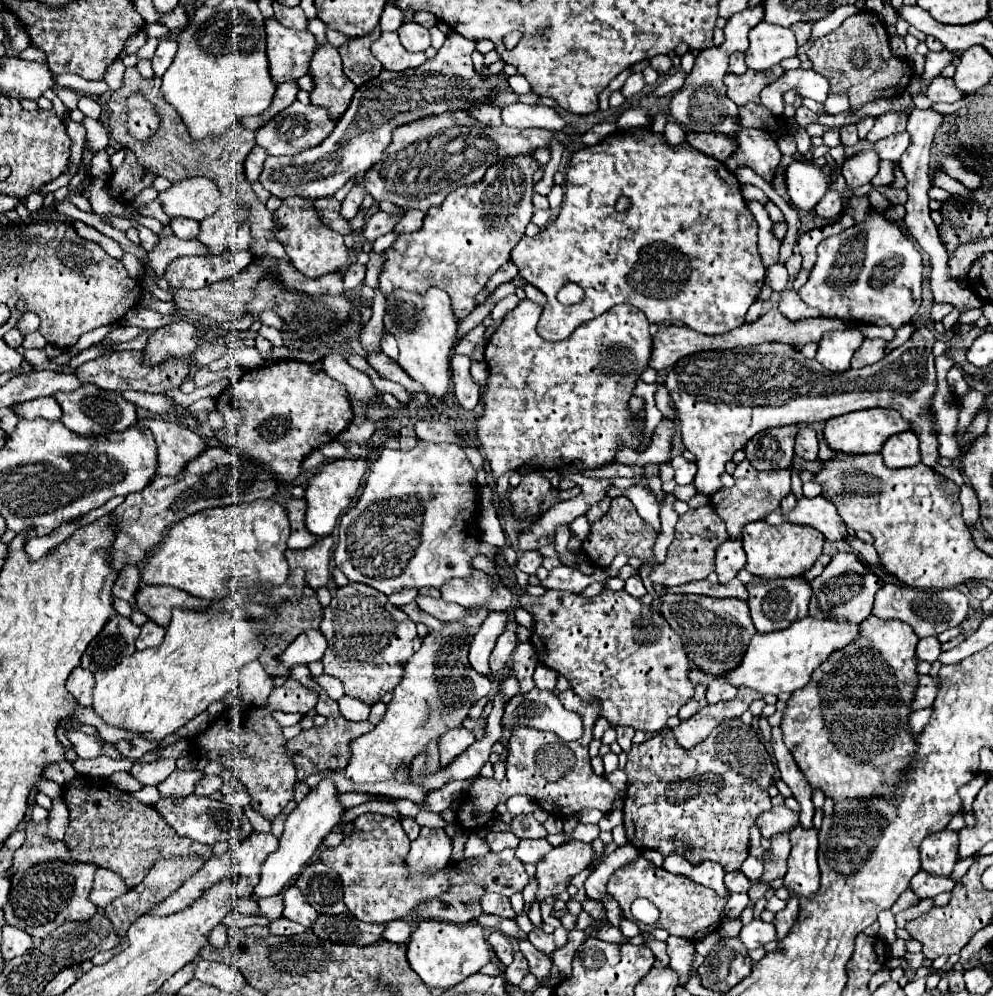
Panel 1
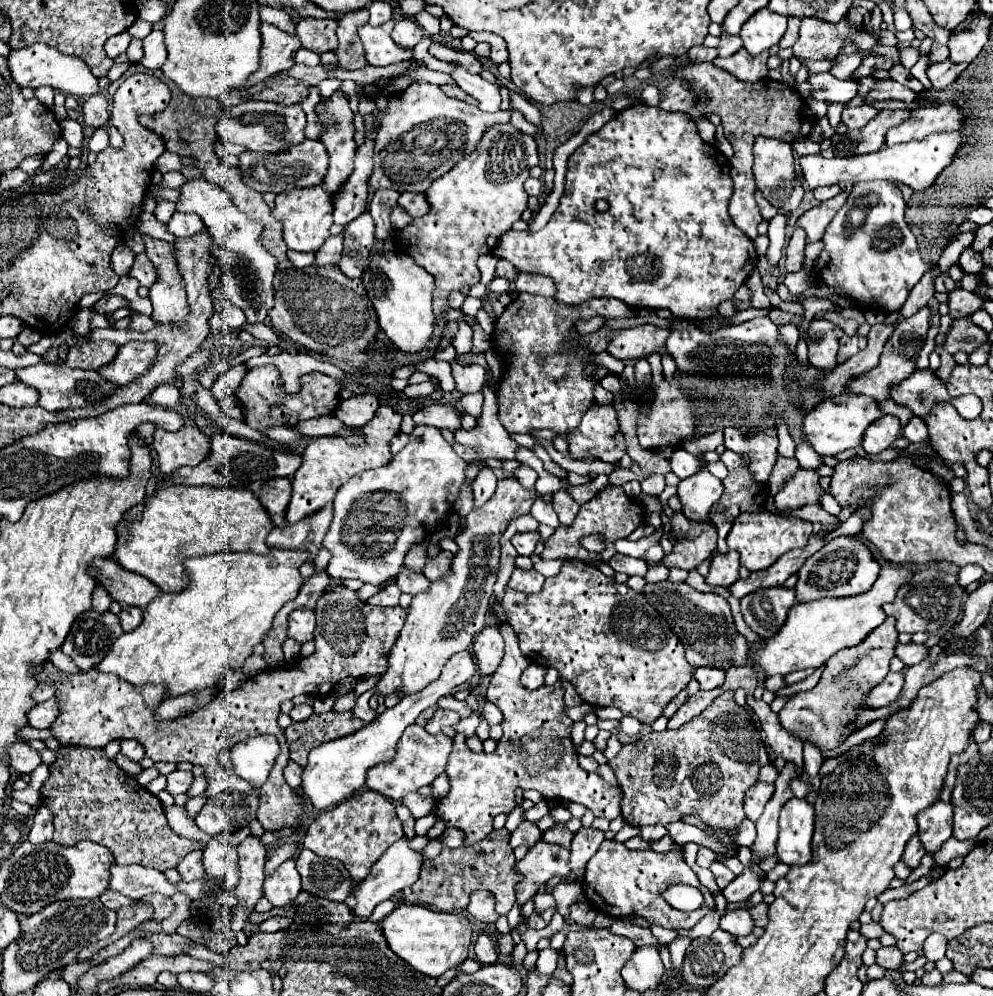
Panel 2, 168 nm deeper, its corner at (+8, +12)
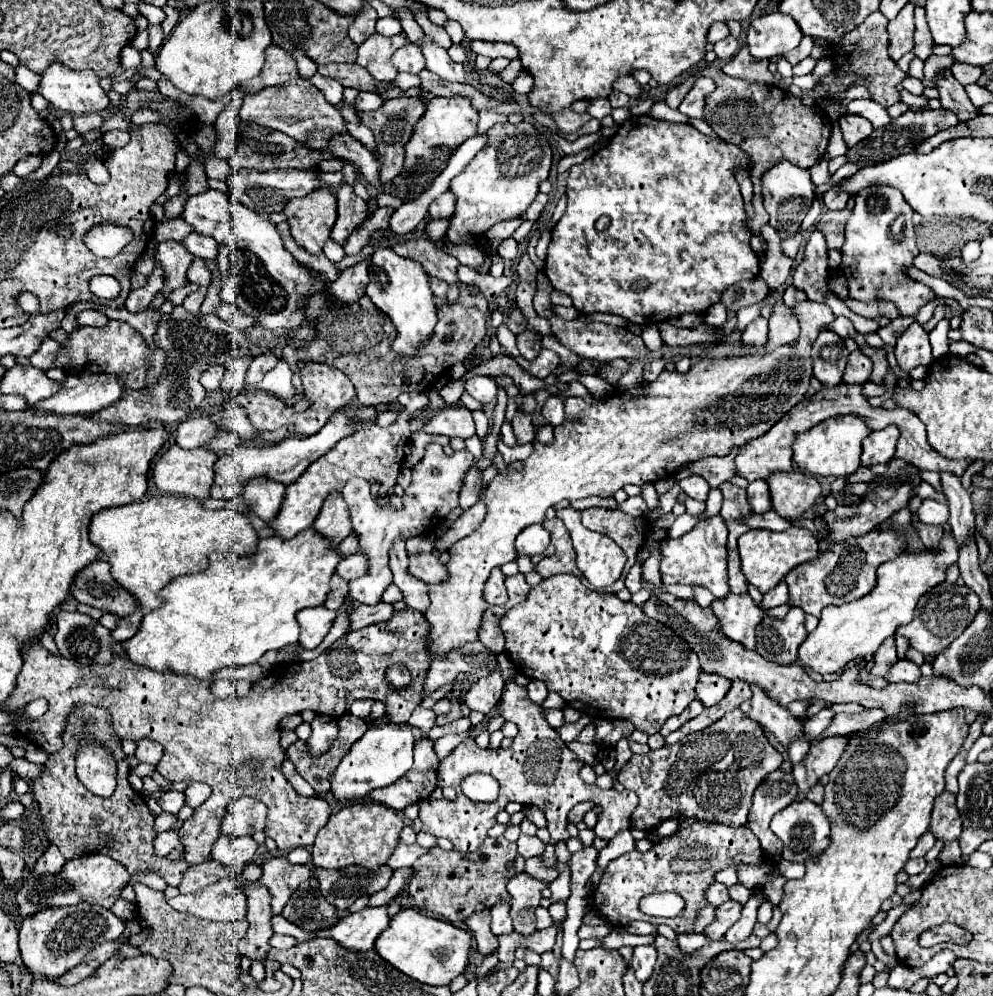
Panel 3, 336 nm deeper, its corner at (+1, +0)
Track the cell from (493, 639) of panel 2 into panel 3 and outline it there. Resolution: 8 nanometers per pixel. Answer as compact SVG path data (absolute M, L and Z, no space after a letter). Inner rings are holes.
M496 669L486 679L476 681L466 691L464 703L468 705L470 711L478 711L478 713L486 715L498 705L498 699L502 697L502 691L504 691L504 679L500 675L500 669Z

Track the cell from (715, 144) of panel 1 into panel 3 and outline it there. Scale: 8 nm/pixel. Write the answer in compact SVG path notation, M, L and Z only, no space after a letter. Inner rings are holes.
M708 65L700 73L684 79L680 85L668 91L666 103L676 109L686 97L686 93L694 87L698 77L710 77L716 85L716 89L706 95L706 105L704 105L704 121L712 127L712 131L726 143L738 145L744 149L752 161L752 183L754 183L754 209L756 217L750 221L750 227L760 231L762 225L768 223L766 209L762 205L762 175L780 159L790 159L790 163L810 169L818 159L822 159L828 141L830 141L830 129L832 123L826 119L826 113L820 107L806 107L798 97L788 95L786 91L778 89L776 85L766 85L766 83L750 83L742 79L728 77L726 73L720 71L718 65Z

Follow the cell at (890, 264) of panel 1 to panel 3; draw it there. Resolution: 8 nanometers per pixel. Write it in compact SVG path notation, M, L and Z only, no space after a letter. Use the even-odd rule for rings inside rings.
M868 187L866 191L858 191L858 195L854 195L854 209L852 209L852 217L846 223L846 243L842 247L842 273L848 281L848 289L850 289L850 297L870 303L876 299L884 299L884 301L892 301L902 315L916 315L920 311L920 307L924 307L930 299L932 299L932 289L926 287L920 281L914 281L906 275L906 271L902 269L904 265L912 265L912 259L920 253L916 247L916 235L914 235L914 225L912 225L912 207L906 203L906 199L902 197L902 193L898 189L892 187Z

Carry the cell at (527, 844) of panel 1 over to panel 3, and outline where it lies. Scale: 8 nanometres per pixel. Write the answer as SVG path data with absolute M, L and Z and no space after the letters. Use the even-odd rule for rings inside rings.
M520 835L518 839L518 853L528 859L528 857L538 857L542 855L542 851L546 849L546 845L538 839L538 837L530 837L530 835Z

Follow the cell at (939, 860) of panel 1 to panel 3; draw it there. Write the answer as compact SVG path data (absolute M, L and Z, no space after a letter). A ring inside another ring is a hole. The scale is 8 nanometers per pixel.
M944 789L942 795L938 795L938 799L934 801L930 831L938 839L944 839L946 843L960 837L962 823L960 823L960 815L956 809L956 795L954 793Z

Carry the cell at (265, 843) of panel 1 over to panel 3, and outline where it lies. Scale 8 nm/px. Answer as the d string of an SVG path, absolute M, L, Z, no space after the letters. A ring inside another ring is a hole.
M252 883L246 887L248 897L248 933L244 939L240 939L240 955L248 957L250 961L266 961L266 955L270 951L270 937L274 935L270 919L270 893L266 887L258 887L258 883Z

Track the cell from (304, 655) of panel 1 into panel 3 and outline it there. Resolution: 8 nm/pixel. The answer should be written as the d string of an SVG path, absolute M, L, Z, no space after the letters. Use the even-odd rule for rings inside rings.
M324 605L298 611L296 621L300 625L300 643L306 649L318 647L322 639L328 635L334 619L336 619L336 611L330 611Z

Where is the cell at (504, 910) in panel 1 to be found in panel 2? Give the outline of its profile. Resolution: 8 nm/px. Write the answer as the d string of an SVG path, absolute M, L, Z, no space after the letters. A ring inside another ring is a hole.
M473 891L467 911L483 923L495 923L499 919L499 913L495 911L495 895L491 895L491 891Z

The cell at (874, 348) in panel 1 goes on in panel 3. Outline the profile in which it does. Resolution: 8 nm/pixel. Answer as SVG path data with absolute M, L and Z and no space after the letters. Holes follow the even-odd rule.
M862 351L850 353L848 367L844 371L844 383L866 383L870 381L872 373L872 361Z

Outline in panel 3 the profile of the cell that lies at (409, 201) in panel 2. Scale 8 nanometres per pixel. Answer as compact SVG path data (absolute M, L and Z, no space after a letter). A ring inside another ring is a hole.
M446 191L440 197L436 197L430 203L428 213L432 219L450 219L450 215L454 215L454 195L450 195L450 191Z

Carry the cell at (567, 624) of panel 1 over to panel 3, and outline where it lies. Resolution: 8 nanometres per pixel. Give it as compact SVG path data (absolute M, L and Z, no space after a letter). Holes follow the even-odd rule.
M552 575L530 589L526 603L518 603L500 621L506 635L504 653L514 667L546 683L548 691L560 693L570 707L598 719L626 719L638 731L654 735L668 717L680 715L692 699L700 675L698 655L670 627L646 617L634 603L624 603L612 593L588 589L576 575Z

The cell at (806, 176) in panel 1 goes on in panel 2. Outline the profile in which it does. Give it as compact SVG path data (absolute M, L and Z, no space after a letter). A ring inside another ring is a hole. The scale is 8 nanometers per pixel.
M957 131L933 133L933 135L925 137L923 141L909 141L909 143L885 147L875 153L857 155L857 157L825 159L819 153L817 155L801 155L799 165L803 171L805 185L809 189L817 189L821 185L833 185L833 183L841 183L841 181L857 183L857 181L873 181L873 179L891 179L891 181L907 183L911 189L921 191L921 189L927 189L935 181L935 177L951 163L957 147L963 141L965 141L965 137L959 135Z

